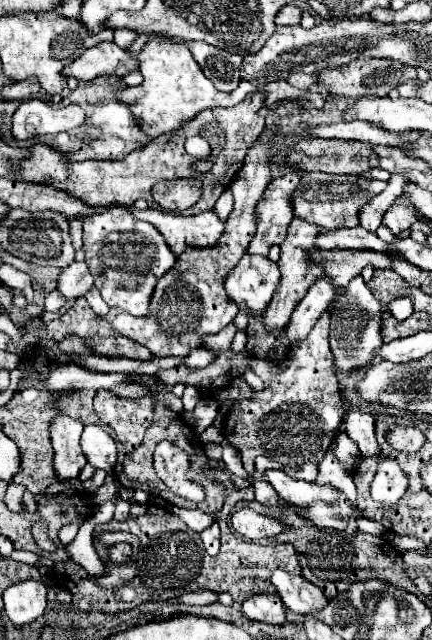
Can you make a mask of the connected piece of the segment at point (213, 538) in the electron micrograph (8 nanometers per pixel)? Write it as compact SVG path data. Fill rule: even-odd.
M213 523L211 527L207 527L203 533L201 533L201 541L205 545L205 551L209 555L217 555L219 553L219 525Z

